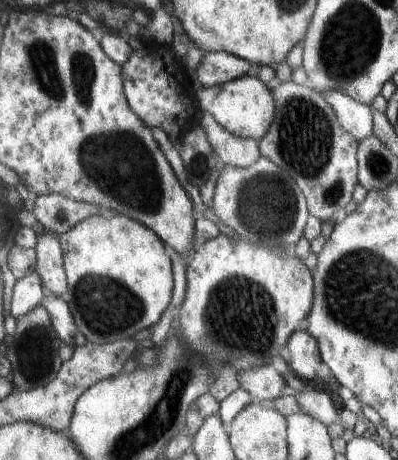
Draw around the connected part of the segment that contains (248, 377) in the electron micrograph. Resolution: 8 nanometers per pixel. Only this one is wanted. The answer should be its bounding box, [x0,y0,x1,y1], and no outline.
[237,365,286,401]

